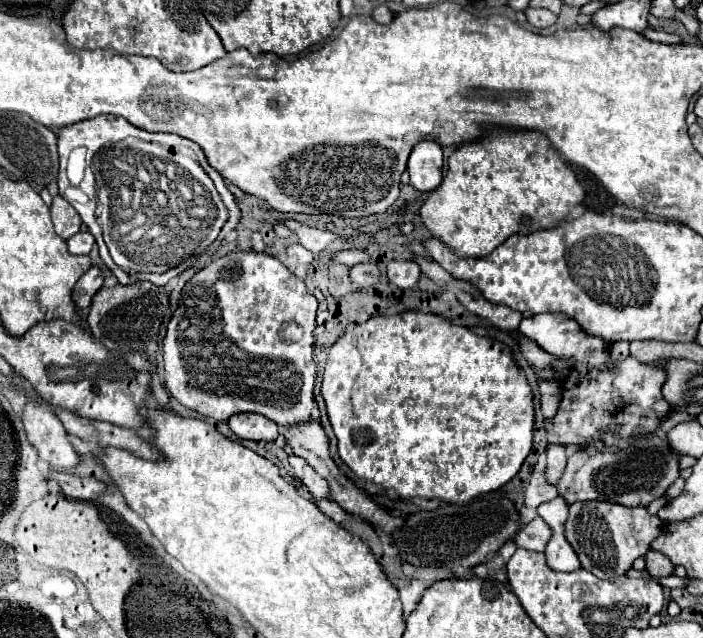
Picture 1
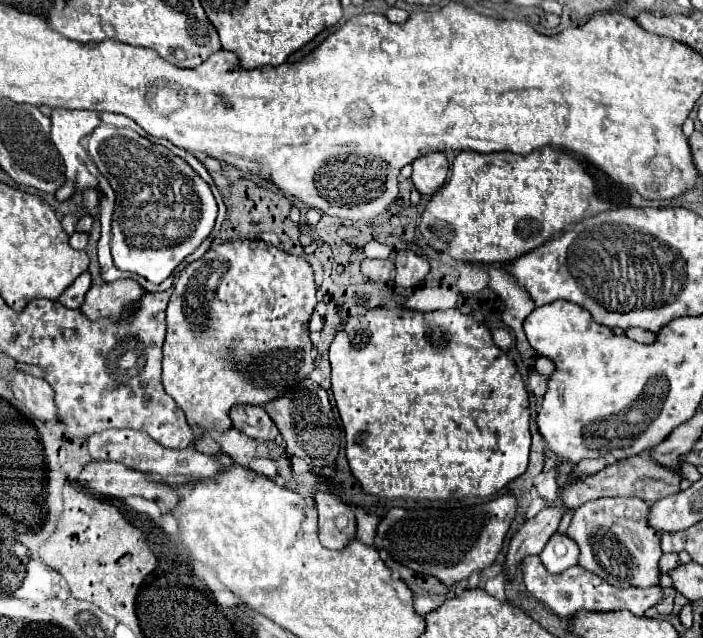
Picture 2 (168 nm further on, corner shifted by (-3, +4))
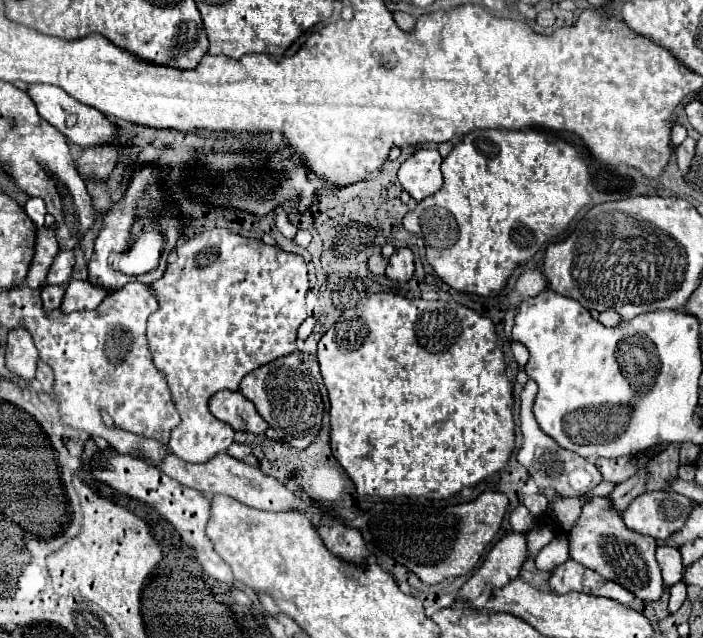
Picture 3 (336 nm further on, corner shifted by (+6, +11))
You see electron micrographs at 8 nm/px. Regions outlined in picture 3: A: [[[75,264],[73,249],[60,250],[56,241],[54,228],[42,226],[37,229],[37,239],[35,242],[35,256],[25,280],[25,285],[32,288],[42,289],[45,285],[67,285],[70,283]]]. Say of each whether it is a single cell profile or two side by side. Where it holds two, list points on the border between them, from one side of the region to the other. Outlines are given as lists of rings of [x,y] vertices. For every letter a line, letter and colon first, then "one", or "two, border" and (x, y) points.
A: two, border (59, 249), (52, 258), (44, 277), (46, 284)

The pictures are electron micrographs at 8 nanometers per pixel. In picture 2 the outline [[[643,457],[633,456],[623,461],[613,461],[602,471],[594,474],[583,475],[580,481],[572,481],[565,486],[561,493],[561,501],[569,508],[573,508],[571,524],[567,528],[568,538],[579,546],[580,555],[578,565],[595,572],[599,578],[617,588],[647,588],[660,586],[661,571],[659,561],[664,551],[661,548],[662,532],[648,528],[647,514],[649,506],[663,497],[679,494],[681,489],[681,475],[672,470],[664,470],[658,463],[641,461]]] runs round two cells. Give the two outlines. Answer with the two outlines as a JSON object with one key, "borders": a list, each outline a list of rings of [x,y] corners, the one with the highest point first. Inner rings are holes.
{"borders":[[[[633,456],[620,462],[613,461],[602,471],[581,476],[580,481],[572,481],[565,486],[561,493],[561,501],[573,510],[590,501],[614,497],[635,497],[652,504],[663,497],[679,494],[682,491],[679,489],[682,480],[679,473],[664,470],[658,463],[649,461],[647,458],[645,458],[646,461],[641,461],[642,459],[643,457]]],[[[614,497],[590,501],[575,509],[566,534],[579,546],[578,565],[617,588],[660,586],[662,532],[648,528],[649,506],[643,499]]]]}

